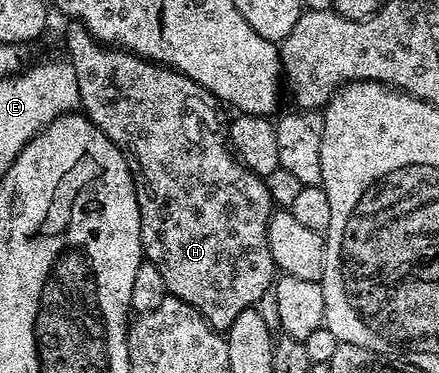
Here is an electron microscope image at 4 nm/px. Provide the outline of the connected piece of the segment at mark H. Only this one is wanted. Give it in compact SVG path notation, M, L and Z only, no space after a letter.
M74 24L66 34L66 50L71 68L76 72L76 84L80 88L80 106L87 118L108 140L115 142L120 152L126 158L130 175L136 188L136 200L140 208L140 236L142 237L142 252L145 261L156 264L160 276L164 276L167 295L184 300L192 308L196 308L204 316L204 320L213 330L225 332L240 316L240 312L257 307L262 297L269 295L272 283L276 278L276 267L272 260L272 252L268 248L268 224L276 203L270 199L270 190L267 183L259 176L253 174L243 162L238 161L228 141L228 122L218 109L220 103L210 91L196 84L179 70L172 70L168 66L161 66L159 62L150 62L139 54L131 54L129 50L111 48L109 45L96 41L81 24Z

